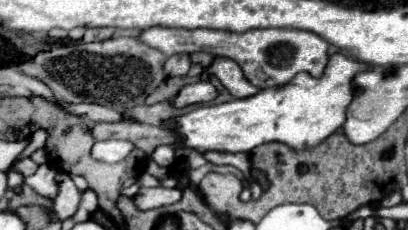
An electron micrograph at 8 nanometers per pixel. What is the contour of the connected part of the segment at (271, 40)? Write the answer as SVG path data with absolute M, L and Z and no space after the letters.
M150 27L144 29L138 39L158 51L162 51L166 57L176 53L194 53L194 51L206 51L206 53L218 53L224 57L234 59L244 77L260 87L282 87L288 83L296 73L306 71L312 77L320 77L328 63L328 43L304 29L252 29L246 33L230 33L230 31L212 31L212 29L168 29L168 27Z

